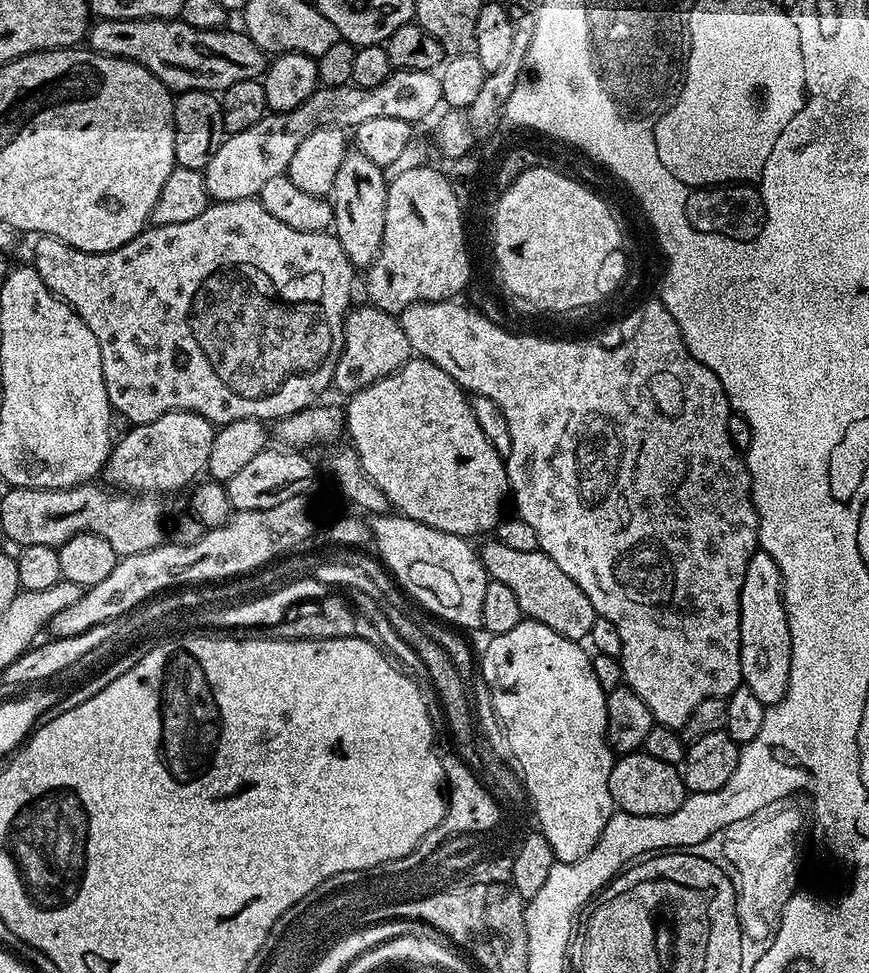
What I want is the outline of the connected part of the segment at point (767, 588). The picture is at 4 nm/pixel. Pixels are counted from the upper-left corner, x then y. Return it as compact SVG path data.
M756 551L746 566L740 595L740 661L742 684L765 706L782 702L790 682L790 626L784 609L784 579L770 554Z

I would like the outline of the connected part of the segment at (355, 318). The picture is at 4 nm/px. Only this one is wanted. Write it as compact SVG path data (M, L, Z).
M364 302L361 308L353 307L344 318L344 345L332 384L343 394L361 392L366 386L398 371L413 356L410 338L406 338L399 319L393 313Z

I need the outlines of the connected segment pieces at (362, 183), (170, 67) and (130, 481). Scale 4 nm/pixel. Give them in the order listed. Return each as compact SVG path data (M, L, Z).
M349 150L338 166L338 175L330 193L332 202L332 222L334 235L346 250L353 269L364 270L374 262L382 246L382 234L386 226L386 198L388 197L388 179L384 177L383 168L378 167L366 154Z
M179 18L171 20L101 20L89 27L86 44L101 52L141 64L173 93L190 90L223 93L234 82L260 80L266 67L266 54L243 31L198 30Z
M181 411L167 412L162 418L154 418L154 422L137 424L127 430L121 440L119 437L113 443L102 476L113 485L144 494L176 492L188 483L191 485L197 479L195 476L207 469L210 446L216 437L216 428L209 420Z

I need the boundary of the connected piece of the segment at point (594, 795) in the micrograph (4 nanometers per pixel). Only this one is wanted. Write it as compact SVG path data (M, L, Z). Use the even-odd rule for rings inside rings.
M521 619L514 630L492 636L489 641L484 648L484 657L481 660L479 657L478 671L484 676L494 710L514 750L514 758L522 765L523 776L528 776L530 798L536 799L538 815L544 820L541 834L559 863L573 864L594 850L614 811L610 798L614 753L608 743L607 695L602 686L598 686L592 656L584 653L577 641L562 638L562 634L537 620Z

